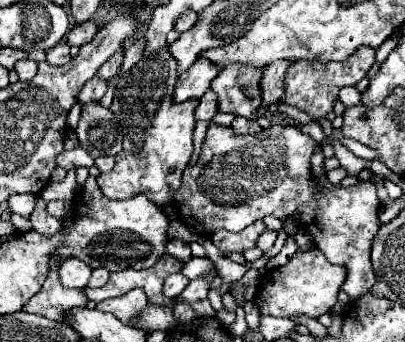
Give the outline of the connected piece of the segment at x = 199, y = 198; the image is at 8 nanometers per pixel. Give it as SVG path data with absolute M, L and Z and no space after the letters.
M209 122L197 164L187 166L183 172L181 188L175 192L175 206L179 210L183 224L187 224L199 234L213 234L215 230L221 228L229 232L241 232L243 228L247 228L255 220L265 218L267 214L273 214L279 220L297 214L297 218L303 222L303 228L313 236L317 248L325 254L325 258L331 264L343 266L347 270L341 290L351 300L357 300L365 296L369 288L375 284L369 252L371 252L373 236L381 226L377 218L379 214L377 188L371 180L367 182L359 180L357 186L349 186L349 188L331 188L331 190L315 188L311 184L311 164L309 164L315 146L317 144L313 138L309 138L307 134L299 132L289 124L273 124L269 130L261 130L255 136L239 136L229 126Z

